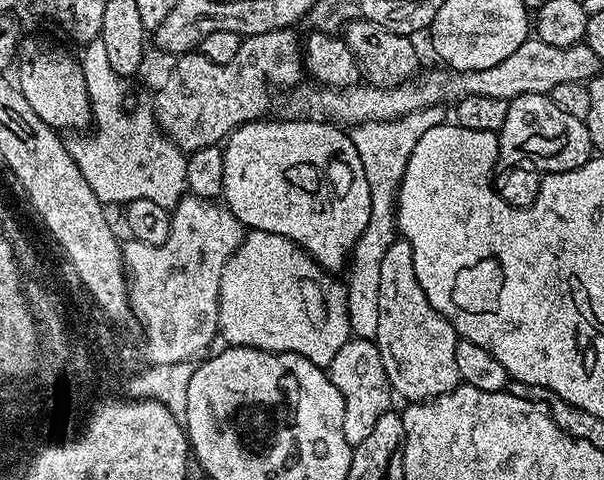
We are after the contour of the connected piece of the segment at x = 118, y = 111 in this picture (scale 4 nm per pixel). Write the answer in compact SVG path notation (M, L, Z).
M100 37L95 38L94 40L88 42L84 47L84 54L80 56L80 63L82 66L87 92L89 94L90 106L92 110L92 129L91 132L86 132L83 134L73 135L67 141L68 151L70 152L73 160L79 166L79 170L82 172L83 176L86 178L87 183L90 184L91 190L94 192L96 196L100 199L101 202L105 204L111 205L116 203L118 205L126 204L130 200L136 199L144 199L151 200L154 204L160 204L163 207L173 209L177 203L180 202L180 199L185 197L187 186L186 182L186 164L187 164L187 155L180 150L174 141L171 138L165 137L163 131L160 131L159 126L156 122L156 113L155 113L155 105L153 104L152 98L150 94L146 94L142 90L138 90L132 86L132 82L129 79L126 79L122 76L118 76L116 72L114 72L114 68L110 65L110 60L107 59L106 53L106 44L102 42Z

